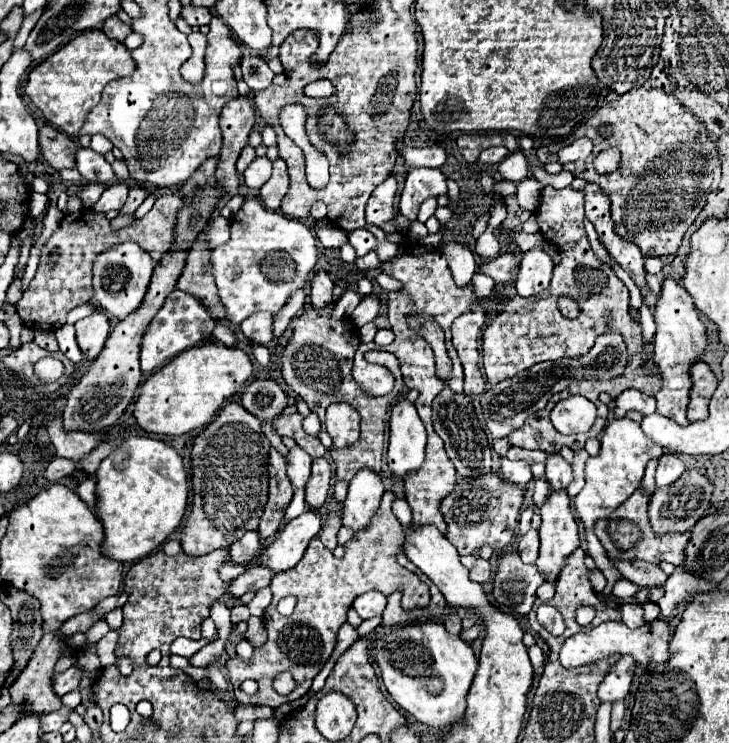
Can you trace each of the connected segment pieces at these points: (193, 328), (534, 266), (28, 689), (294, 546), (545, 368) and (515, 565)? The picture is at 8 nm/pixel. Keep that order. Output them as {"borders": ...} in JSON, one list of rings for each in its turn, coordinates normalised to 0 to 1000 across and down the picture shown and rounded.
{"borders":[[[[237,390],[221,417],[213,423],[207,436],[202,439],[202,447],[193,460],[193,498],[196,501],[210,501],[218,498],[229,485],[240,482],[251,471],[270,466],[273,460],[284,458],[295,441],[295,431],[284,420],[284,412],[273,406],[273,401],[251,393],[251,390]]],[[[742,334],[726,336],[717,342],[717,350],[712,355],[712,371],[706,380],[706,388],[715,398],[731,398],[750,390],[750,382],[756,380],[759,366],[759,350],[750,339]]],[[[59,853],[32,907],[15,921],[18,948],[32,950],[48,961],[64,961],[84,953],[81,937],[73,929],[73,896],[81,886],[81,853]]],[[[421,684],[413,694],[399,700],[383,724],[361,740],[355,756],[369,762],[374,770],[388,770],[402,764],[413,751],[427,724],[432,724],[440,713],[440,694],[438,686]]],[[[846,447],[824,450],[816,458],[816,466],[794,482],[770,482],[767,487],[739,487],[731,493],[731,498],[709,503],[698,511],[690,511],[682,520],[665,525],[665,530],[660,533],[660,549],[663,549],[668,576],[676,590],[693,590],[701,581],[712,579],[728,557],[745,552],[759,530],[778,525],[783,514],[841,511],[841,509],[852,506],[857,501],[857,495],[860,495],[860,466],[857,466],[852,450],[846,450]]],[[[698,743],[684,754],[682,773],[676,778],[676,802],[682,813],[698,816],[712,826],[728,821],[734,810],[734,794],[745,786],[745,775],[734,759],[717,759],[709,743]]]]}

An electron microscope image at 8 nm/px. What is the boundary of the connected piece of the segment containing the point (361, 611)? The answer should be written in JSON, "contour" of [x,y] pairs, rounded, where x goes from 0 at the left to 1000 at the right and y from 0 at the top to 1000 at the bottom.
{"contour":[[[509,794],[509,797],[501,797],[495,799],[487,810],[484,810],[484,818],[490,821],[490,826],[501,834],[501,832],[512,832],[512,829],[523,829],[525,821],[531,816],[531,802],[517,797],[517,794]]]}

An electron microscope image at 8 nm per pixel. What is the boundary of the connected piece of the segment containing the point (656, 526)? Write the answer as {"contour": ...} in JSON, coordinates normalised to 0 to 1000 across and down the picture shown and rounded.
{"contour":[[[942,633],[929,649],[923,649],[918,657],[898,659],[890,676],[890,705],[898,719],[926,719],[926,716],[942,716],[953,708],[953,703],[967,694],[967,686],[973,684],[978,654],[970,646],[970,641],[959,638],[956,633]]]}

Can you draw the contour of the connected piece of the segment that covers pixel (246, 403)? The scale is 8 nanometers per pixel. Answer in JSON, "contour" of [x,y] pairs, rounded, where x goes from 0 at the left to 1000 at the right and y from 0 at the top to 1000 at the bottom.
{"contour":[[[347,511],[331,530],[331,546],[355,565],[377,563],[394,546],[394,530],[377,511]]]}

